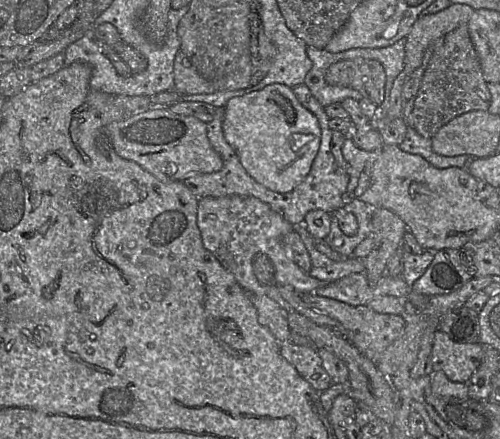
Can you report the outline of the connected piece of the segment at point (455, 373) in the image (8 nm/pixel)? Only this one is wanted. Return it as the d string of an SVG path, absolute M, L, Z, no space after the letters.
M437 330L431 353L433 371L442 371L449 380L468 383L479 367L484 355L480 342L458 343L441 330Z

